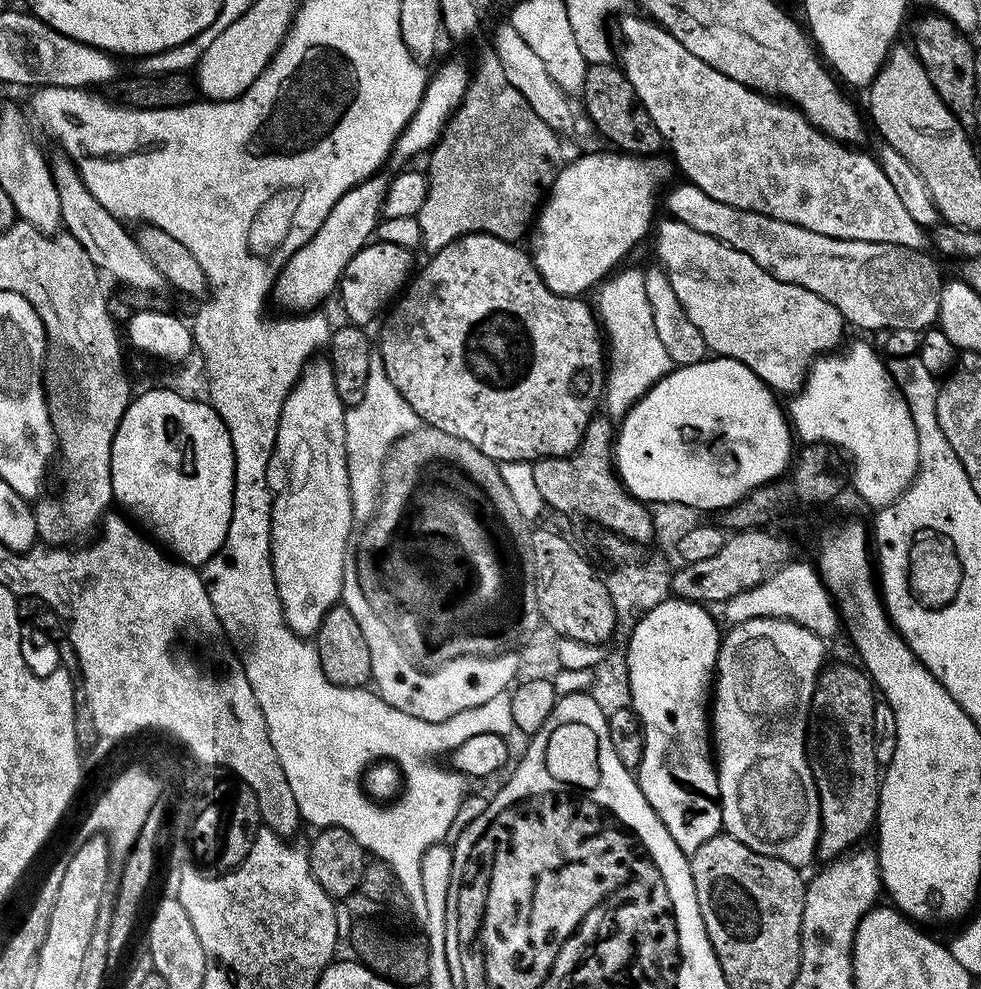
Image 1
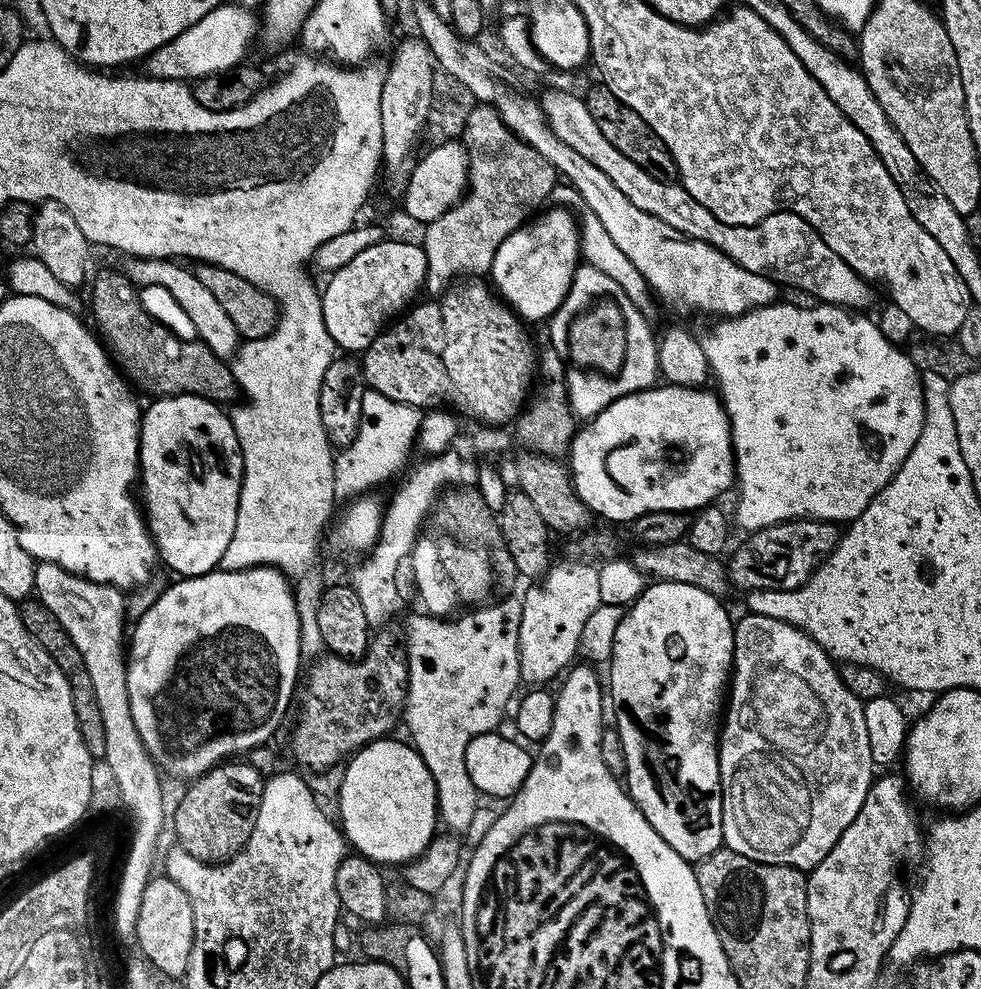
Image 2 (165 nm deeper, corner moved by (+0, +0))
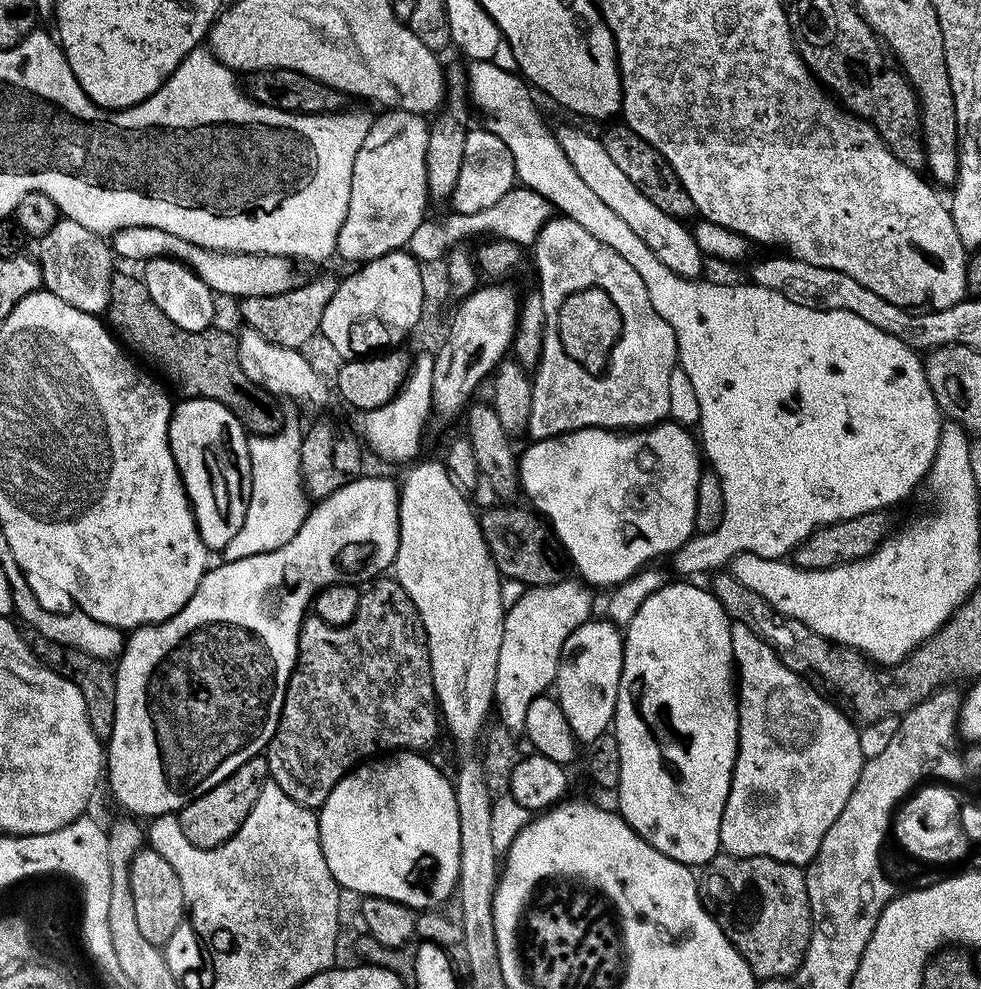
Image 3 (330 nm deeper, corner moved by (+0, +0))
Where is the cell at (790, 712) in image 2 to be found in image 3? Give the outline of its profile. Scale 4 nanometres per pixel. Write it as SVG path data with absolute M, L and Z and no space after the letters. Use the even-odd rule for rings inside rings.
M733 623L730 642L732 643L732 658L738 673L740 725L738 726L738 746L736 747L736 761L730 782L730 794L726 798L726 810L722 810L721 849L730 856L765 856L787 864L806 866L818 854L824 835L830 830L830 826L834 826L838 814L842 814L842 810L864 770L866 757L860 745L860 728L853 723L849 713L843 707L837 706L835 703L832 705L827 700L827 698L829 699L827 695L821 694L805 677L798 675L790 666L784 664L780 660L779 652L767 640L763 640L758 633L750 630L750 626Z

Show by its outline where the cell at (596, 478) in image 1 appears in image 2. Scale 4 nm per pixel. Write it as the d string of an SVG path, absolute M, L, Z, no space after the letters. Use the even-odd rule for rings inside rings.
M551 346L541 347L538 352L538 383L534 395L514 422L515 439L524 443L523 447L539 456L553 458L567 457L572 439L578 431L578 420L568 405L568 385L564 383L566 361Z

